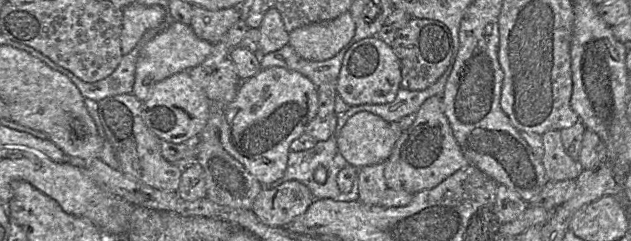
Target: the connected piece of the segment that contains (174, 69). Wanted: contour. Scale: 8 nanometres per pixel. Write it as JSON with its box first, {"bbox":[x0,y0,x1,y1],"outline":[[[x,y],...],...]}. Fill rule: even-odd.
{"bbox":[132,22,213,102],"outline":[[[173,22],[166,30],[157,34],[141,49],[135,70],[135,80],[132,94],[144,102],[150,96],[153,86],[176,73],[188,71],[201,66],[212,51],[213,45],[200,39],[190,25]]]}

